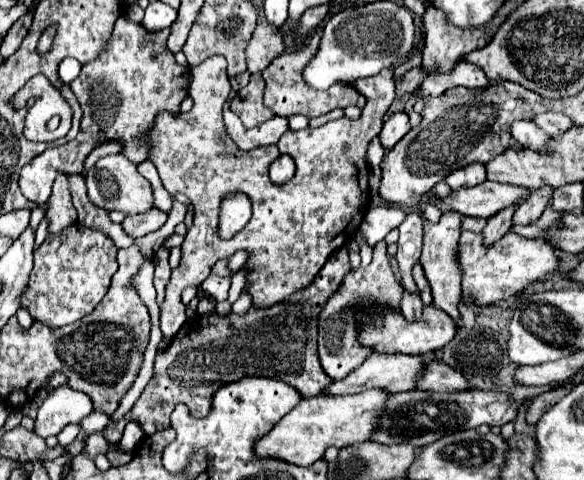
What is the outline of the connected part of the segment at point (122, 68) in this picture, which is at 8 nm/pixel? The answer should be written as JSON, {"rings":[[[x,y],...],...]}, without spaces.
{"rings":[[[126,16],[116,20],[106,48],[98,58],[84,64],[80,76],[70,84],[70,90],[82,108],[78,136],[64,146],[44,150],[20,172],[18,184],[28,200],[44,204],[58,174],[80,174],[88,152],[110,140],[122,140],[122,154],[130,162],[140,164],[146,160],[146,148],[138,144],[138,132],[146,132],[154,116],[162,110],[180,112],[180,102],[188,96],[188,68],[178,66],[174,56],[166,52],[168,34],[170,28],[148,32],[142,24],[136,24]]]}

